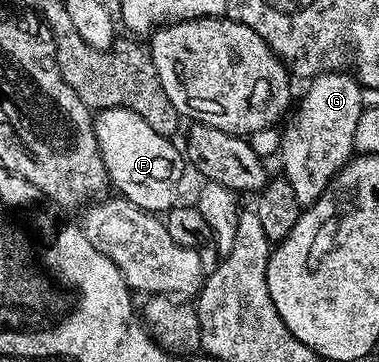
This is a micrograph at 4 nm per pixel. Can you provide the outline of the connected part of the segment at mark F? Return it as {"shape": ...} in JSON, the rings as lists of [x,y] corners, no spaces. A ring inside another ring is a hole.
{"shape":[[[103,109],[94,117],[94,134],[98,140],[98,153],[102,156],[110,185],[136,207],[155,215],[174,208],[178,197],[178,184],[182,181],[184,157],[171,138],[156,135],[136,111]]]}

